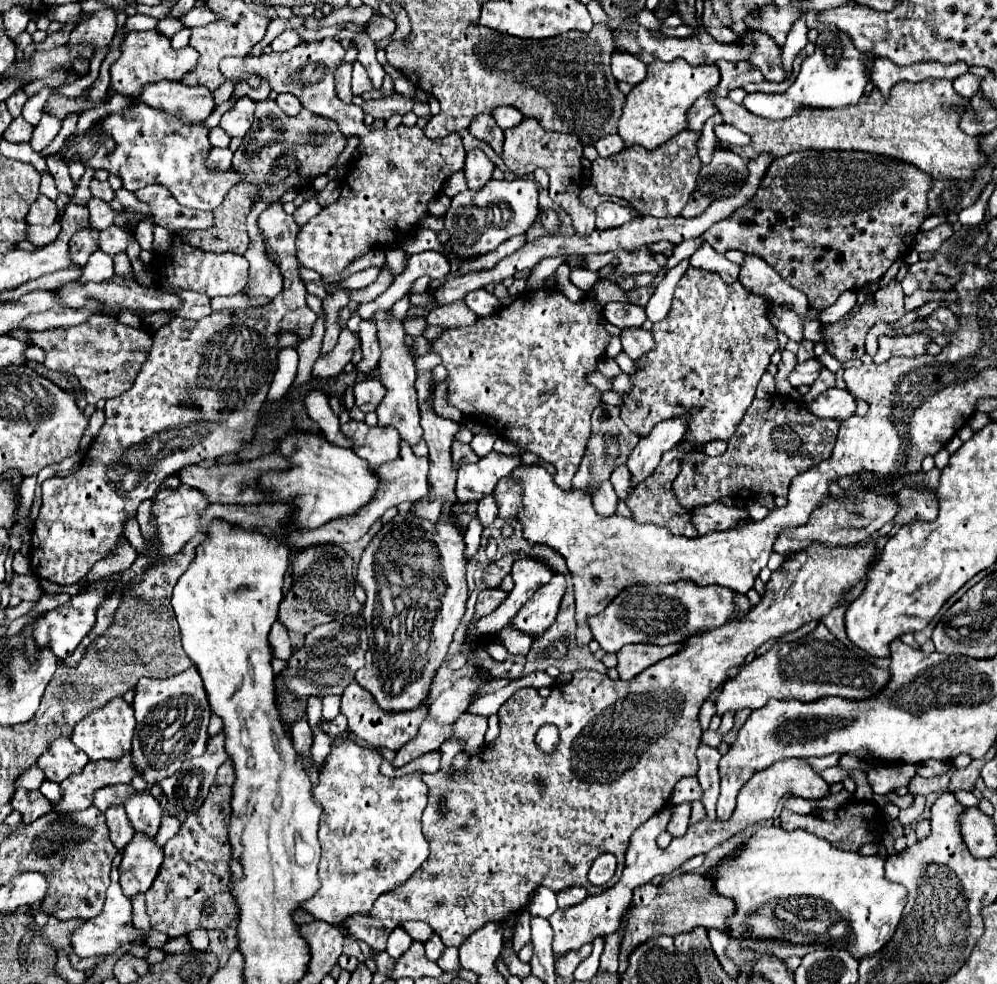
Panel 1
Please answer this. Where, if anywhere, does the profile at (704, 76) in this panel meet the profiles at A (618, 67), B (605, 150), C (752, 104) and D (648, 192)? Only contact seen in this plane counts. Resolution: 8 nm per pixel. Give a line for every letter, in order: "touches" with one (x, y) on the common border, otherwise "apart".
A: touches (644, 77)
B: touches (622, 139)
C: apart
D: touches (656, 147)

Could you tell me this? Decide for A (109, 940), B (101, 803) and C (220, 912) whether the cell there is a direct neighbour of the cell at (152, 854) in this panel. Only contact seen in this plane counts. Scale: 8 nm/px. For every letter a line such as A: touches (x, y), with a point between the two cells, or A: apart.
A: touches (122, 890)
B: apart
C: touches (157, 872)

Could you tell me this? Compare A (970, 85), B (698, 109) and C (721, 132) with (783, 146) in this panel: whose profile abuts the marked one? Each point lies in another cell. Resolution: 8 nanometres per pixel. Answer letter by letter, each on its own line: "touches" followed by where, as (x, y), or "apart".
A: touches (957, 94)
B: touches (714, 102)
C: touches (742, 132)

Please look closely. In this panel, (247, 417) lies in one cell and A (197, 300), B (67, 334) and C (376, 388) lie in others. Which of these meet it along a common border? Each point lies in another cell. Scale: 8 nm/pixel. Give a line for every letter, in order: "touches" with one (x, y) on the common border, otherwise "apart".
A: touches (194, 319)
B: touches (139, 372)
C: apart

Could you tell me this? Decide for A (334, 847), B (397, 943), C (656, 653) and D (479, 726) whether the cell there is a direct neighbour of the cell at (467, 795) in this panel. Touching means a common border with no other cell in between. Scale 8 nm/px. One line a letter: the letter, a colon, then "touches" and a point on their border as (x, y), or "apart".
A: touches (417, 868)
B: touches (388, 936)
C: touches (652, 664)
D: touches (478, 751)

